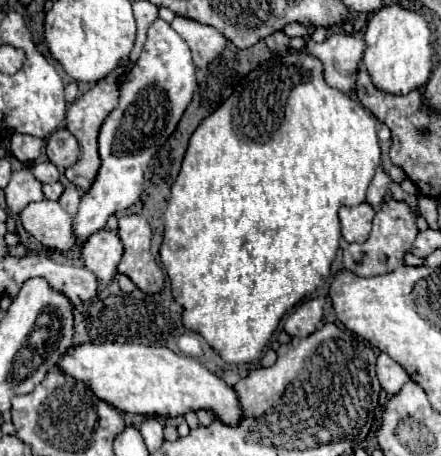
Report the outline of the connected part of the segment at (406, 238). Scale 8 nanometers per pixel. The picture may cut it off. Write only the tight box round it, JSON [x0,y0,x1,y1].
[344,200,418,276]

